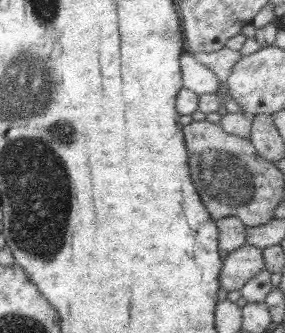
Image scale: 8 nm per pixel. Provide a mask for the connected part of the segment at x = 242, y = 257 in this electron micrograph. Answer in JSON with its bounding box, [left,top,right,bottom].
[219,243,265,292]

